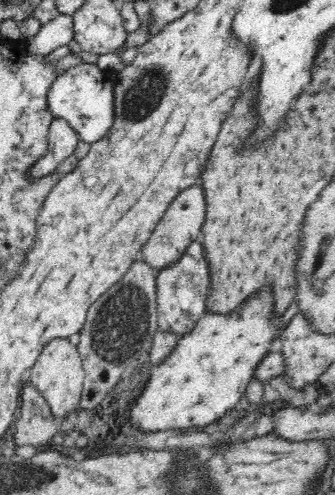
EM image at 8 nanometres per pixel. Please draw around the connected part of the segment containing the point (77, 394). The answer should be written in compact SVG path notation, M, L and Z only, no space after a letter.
M56 337L48 341L42 347L37 361L29 368L26 379L42 393L56 420L68 416L72 408L81 400L85 379L85 370L77 346L72 345L70 340L65 338Z

